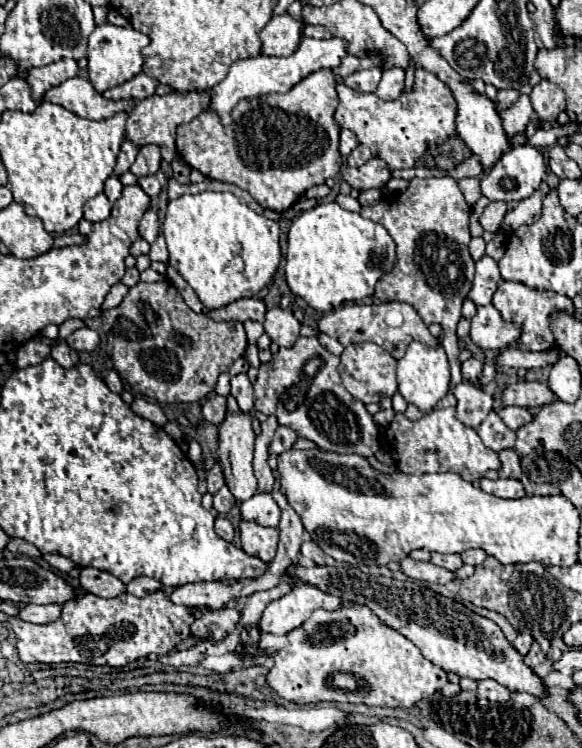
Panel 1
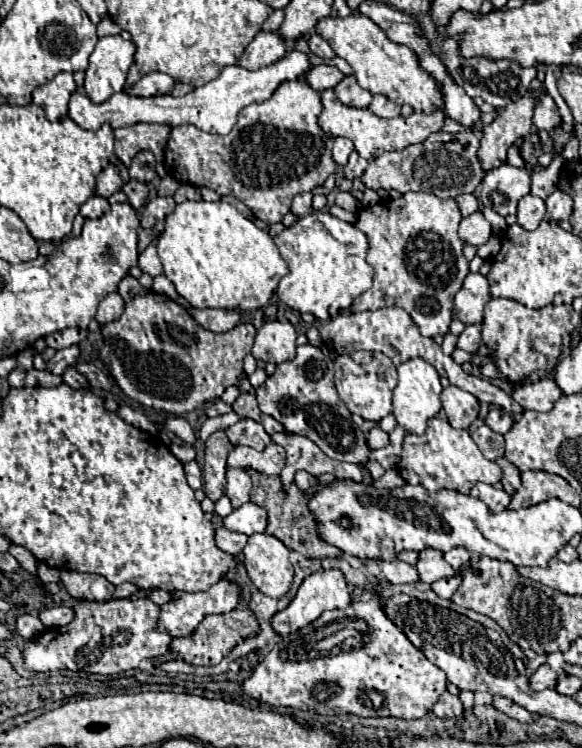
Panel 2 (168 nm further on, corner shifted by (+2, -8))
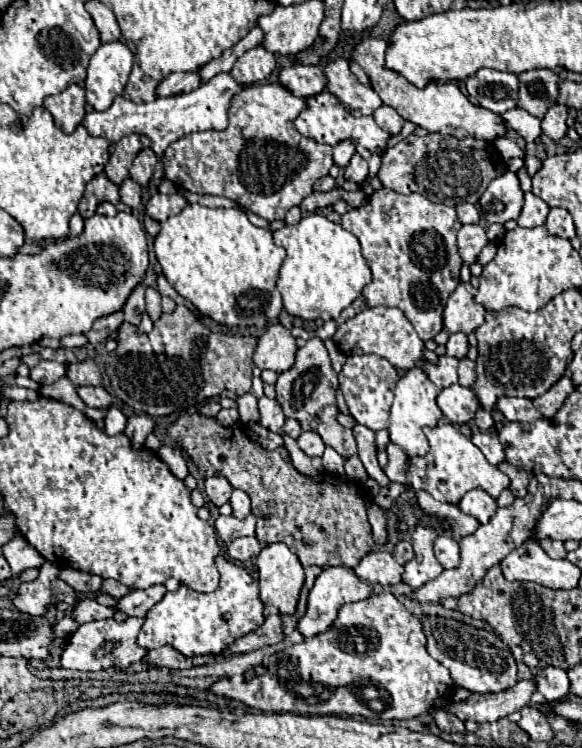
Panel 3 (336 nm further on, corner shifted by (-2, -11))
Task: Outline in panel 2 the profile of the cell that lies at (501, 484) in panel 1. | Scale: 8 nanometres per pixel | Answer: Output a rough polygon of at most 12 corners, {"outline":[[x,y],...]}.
{"outline":[[476,483],[470,497],[482,499],[490,513],[500,513],[510,503],[506,491]]}

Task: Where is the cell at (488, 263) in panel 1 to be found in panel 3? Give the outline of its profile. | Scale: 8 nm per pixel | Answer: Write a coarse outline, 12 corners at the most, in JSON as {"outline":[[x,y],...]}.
{"outline":[[460,284],[444,310],[448,334],[474,332],[486,308],[476,288]]}

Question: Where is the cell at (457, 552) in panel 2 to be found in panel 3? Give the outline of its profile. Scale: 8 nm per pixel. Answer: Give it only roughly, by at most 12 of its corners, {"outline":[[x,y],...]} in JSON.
{"outline":[[438,536],[434,554],[444,568],[460,564],[460,546],[452,536]]}

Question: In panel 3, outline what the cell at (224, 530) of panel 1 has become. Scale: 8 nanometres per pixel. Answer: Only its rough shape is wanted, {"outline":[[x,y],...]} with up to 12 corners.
{"outline":[[236,538],[226,544],[226,554],[246,562],[260,552],[256,538]]}

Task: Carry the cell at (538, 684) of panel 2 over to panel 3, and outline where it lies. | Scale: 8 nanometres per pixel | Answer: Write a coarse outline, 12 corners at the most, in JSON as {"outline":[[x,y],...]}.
{"outline":[[534,680],[452,702],[460,720],[494,722],[528,706]]}

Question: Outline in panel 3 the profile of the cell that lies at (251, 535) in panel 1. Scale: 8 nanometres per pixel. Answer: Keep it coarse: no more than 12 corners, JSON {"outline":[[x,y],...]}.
{"outline":[[282,542],[256,556],[262,602],[294,614],[304,584],[296,554]]}

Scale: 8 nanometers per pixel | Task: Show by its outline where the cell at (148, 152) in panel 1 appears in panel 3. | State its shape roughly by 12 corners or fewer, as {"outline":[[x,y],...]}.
{"outline":[[144,148],[130,168],[130,178],[148,186],[158,158]]}

